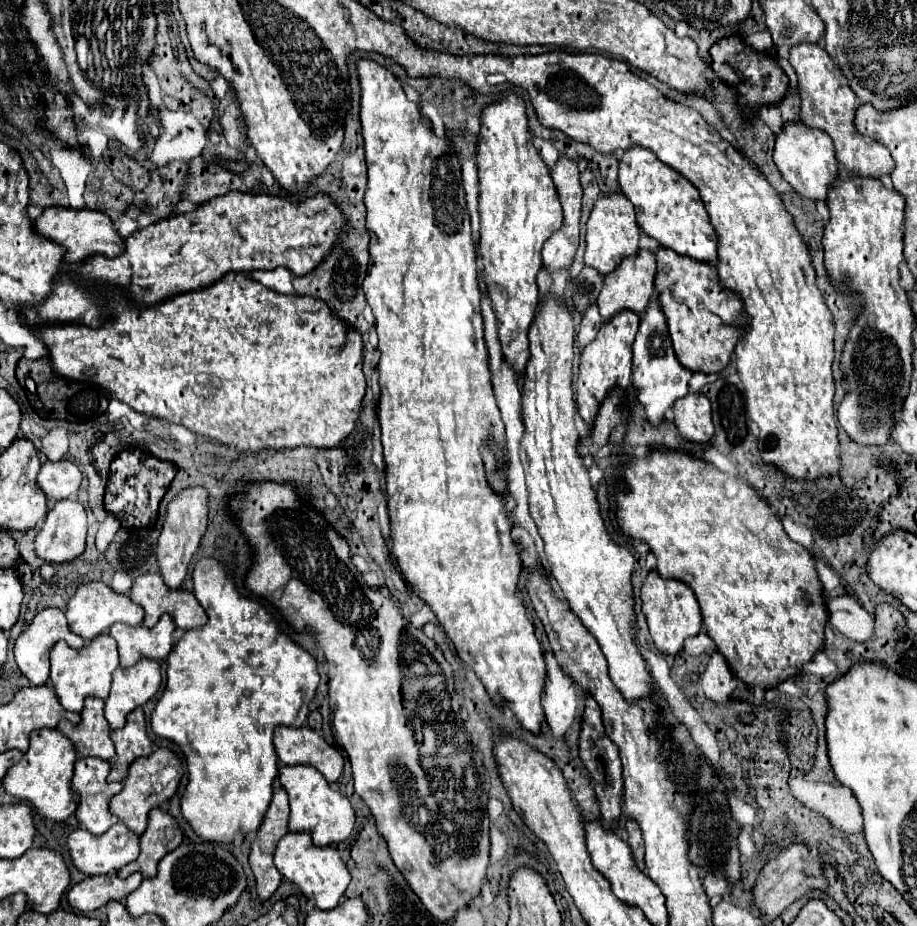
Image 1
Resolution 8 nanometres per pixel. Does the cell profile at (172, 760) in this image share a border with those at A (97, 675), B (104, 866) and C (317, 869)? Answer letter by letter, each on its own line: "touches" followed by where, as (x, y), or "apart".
A: apart
B: touches (129, 827)
C: apart

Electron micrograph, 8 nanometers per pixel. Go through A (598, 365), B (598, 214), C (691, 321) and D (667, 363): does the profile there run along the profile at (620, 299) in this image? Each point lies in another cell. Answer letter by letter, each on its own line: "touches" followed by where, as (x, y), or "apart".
A: touches (622, 311)
B: touches (620, 262)
C: touches (656, 270)
D: touches (646, 307)

